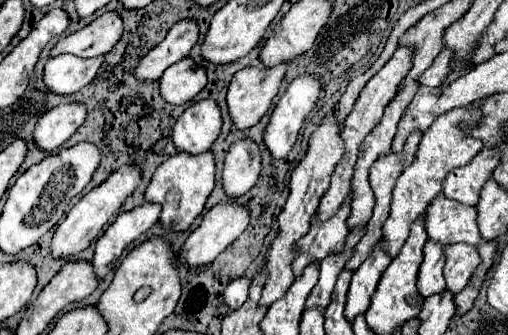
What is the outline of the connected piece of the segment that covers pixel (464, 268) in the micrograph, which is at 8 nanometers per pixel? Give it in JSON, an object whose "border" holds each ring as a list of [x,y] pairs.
{"border":[[[449,244],[445,248],[445,268],[443,268],[447,288],[453,294],[461,292],[467,286],[467,280],[471,278],[477,264],[479,264],[479,254],[477,254],[475,246]]]}

